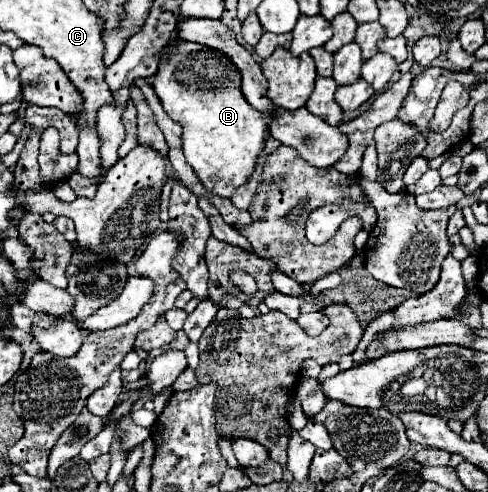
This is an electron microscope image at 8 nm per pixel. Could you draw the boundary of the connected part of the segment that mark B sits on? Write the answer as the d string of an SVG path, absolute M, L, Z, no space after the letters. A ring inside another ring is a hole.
M180 41L170 57L162 55L152 87L170 119L182 125L182 151L198 179L212 193L230 197L254 173L272 123L244 99L238 67L220 51Z

